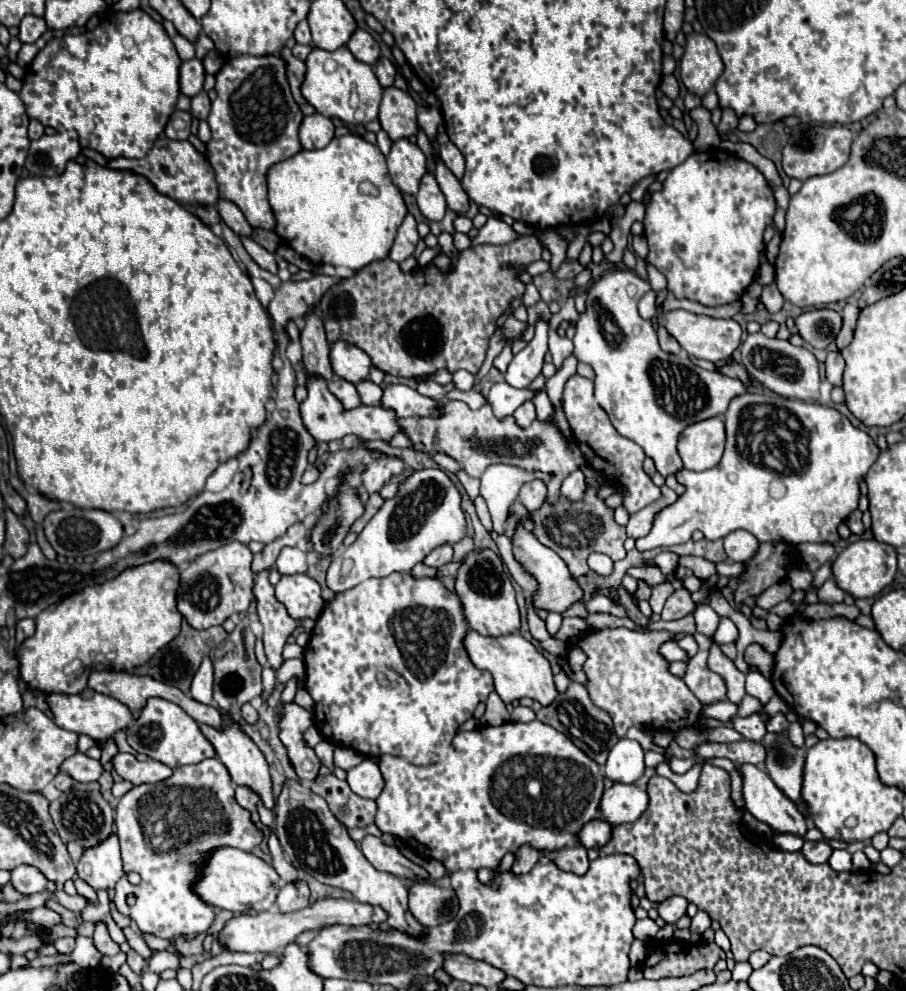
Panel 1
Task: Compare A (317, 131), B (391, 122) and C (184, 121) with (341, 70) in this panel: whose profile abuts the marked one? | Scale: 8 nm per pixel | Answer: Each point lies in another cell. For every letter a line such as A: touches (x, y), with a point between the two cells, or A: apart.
A: touches (324, 115)
B: touches (379, 103)
C: apart

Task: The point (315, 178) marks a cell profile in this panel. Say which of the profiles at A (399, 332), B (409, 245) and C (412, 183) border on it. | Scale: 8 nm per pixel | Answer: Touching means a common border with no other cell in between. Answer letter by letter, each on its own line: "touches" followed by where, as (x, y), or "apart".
A: touches (373, 262)
B: touches (395, 234)
C: touches (391, 178)

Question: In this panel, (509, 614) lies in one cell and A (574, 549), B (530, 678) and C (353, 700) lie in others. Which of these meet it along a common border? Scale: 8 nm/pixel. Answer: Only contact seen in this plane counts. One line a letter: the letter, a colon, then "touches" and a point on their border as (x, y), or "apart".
A: apart
B: touches (490, 635)
C: touches (461, 607)

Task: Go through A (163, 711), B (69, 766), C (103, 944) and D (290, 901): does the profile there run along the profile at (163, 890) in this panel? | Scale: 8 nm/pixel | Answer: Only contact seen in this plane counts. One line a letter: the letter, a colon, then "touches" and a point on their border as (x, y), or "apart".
A: touches (194, 763)
B: apart
C: apart
D: apart

